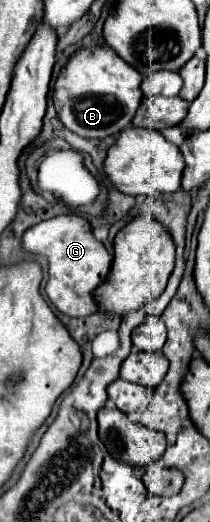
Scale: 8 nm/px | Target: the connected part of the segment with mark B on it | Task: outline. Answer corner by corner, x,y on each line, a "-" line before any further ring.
102,45
94,49
78,49
56,77
52,101
58,119
66,129
80,137
104,139
118,135
130,125
144,97
140,83
142,75
124,59
120,59
120,55
116,55
116,51
112,51
110,47

